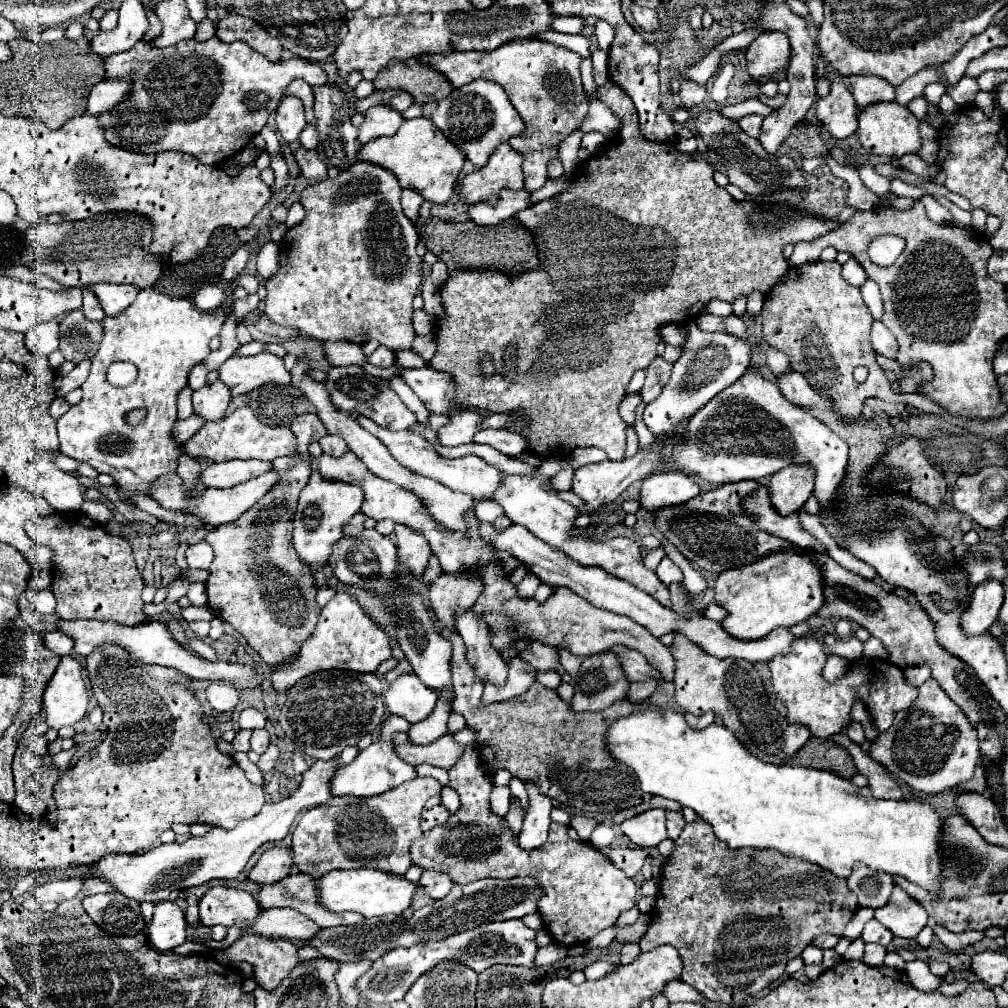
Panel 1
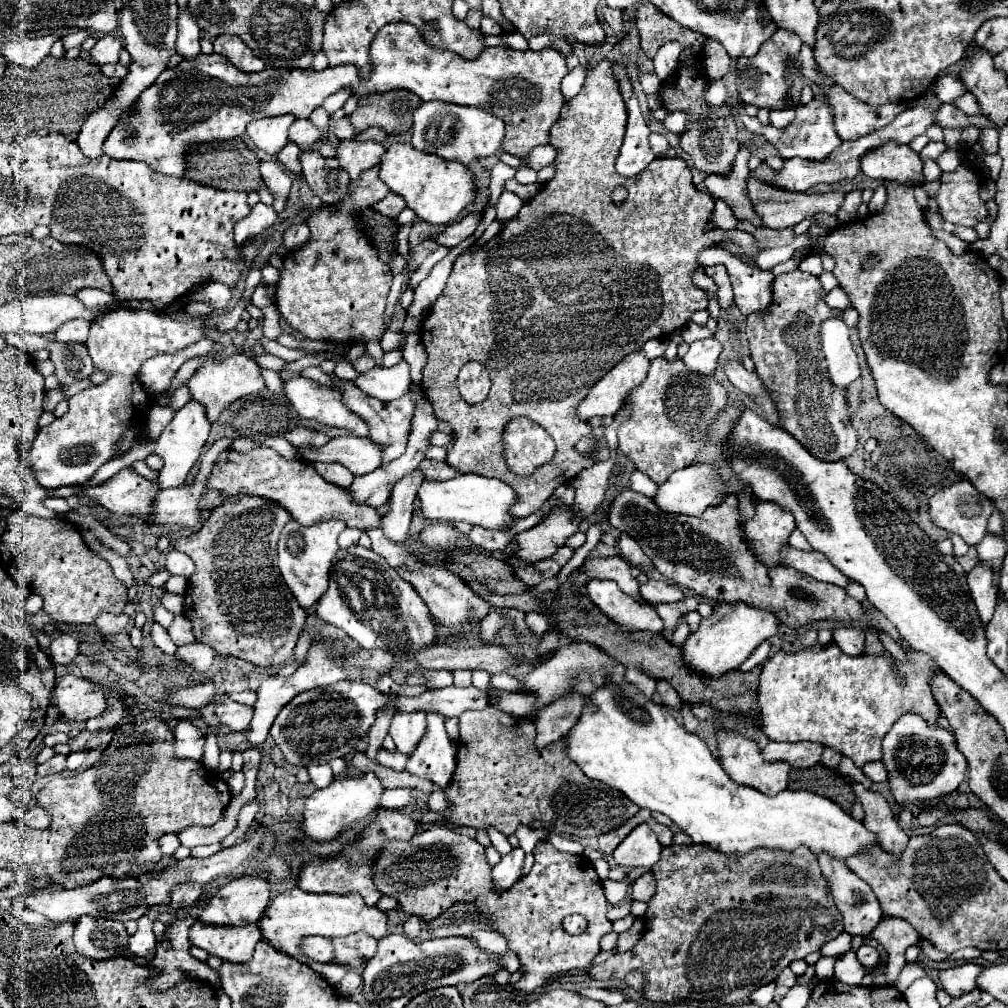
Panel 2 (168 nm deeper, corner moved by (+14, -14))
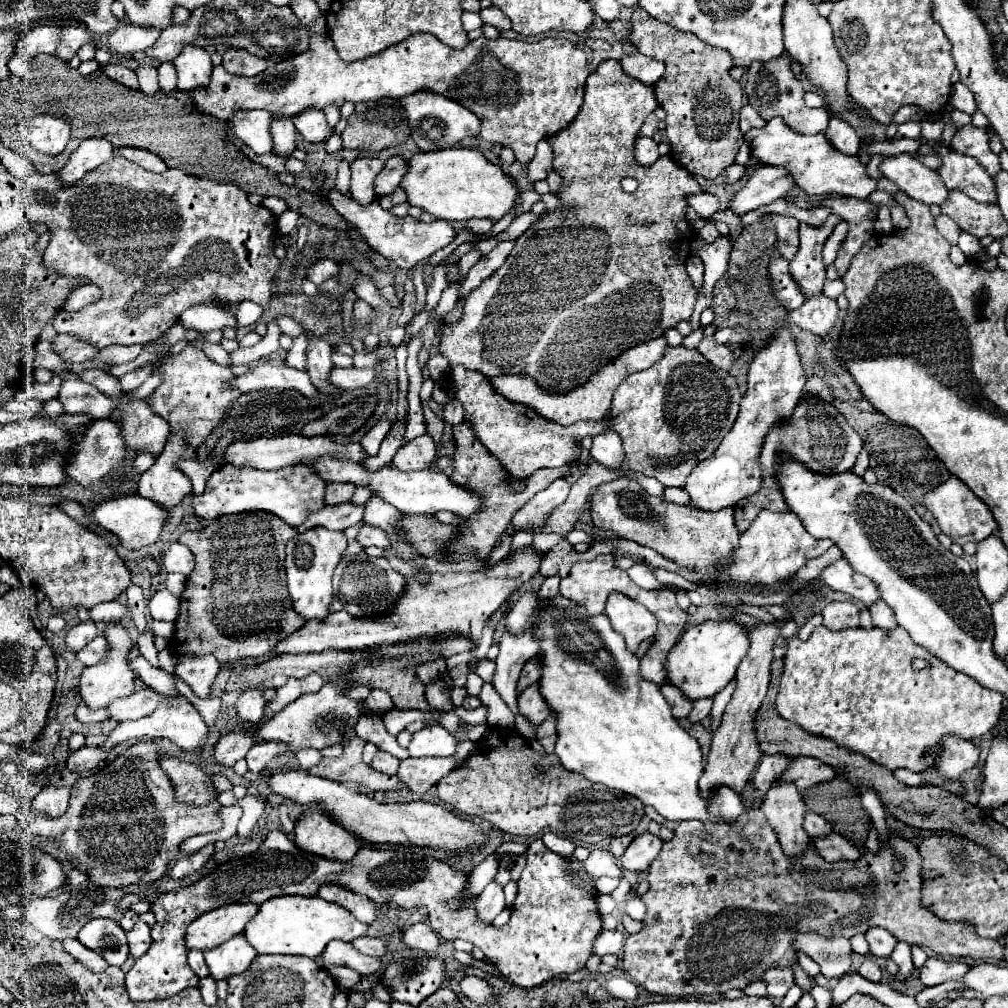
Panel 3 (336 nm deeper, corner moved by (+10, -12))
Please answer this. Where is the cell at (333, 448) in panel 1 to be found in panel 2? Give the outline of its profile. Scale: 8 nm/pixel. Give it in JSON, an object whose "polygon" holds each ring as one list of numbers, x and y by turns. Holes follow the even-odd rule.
{"polygon":[[314,463,314,467,316,467,316,471,328,481,328,483,332,483,332,485,336,485,336,487,342,487,342,489,350,489,350,485,352,485,352,479,354,479,354,475,350,473,350,471,346,471,346,467,342,467,340,463,336,465,336,463]]}

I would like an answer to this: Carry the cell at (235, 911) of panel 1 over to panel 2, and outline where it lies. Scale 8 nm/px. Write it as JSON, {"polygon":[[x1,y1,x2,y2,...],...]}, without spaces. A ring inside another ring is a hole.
{"polygon":[[196,923,190,929,192,945,204,949,208,955,216,955,222,961,246,963,254,953,254,945,260,941,258,925,250,927,202,927]]}

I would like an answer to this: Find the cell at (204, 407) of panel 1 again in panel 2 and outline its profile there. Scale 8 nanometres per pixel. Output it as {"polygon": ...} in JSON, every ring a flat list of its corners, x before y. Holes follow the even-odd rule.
{"polygon":[[188,401,178,413,176,417,172,419,172,423,162,431,162,435,156,439,156,441,142,441,142,443,136,443,126,455,122,455,122,459,126,461,124,467,132,467,134,461,138,459,146,459,150,453,156,453,164,459,164,467,160,469,158,473,158,487,160,489,168,489,168,487,180,487,182,483,186,483,186,477,188,473,192,471,192,467,196,465,202,449,204,449,204,443,208,439,208,433,210,433,210,421,206,419,204,415,204,407,200,403,194,403,194,401]]}

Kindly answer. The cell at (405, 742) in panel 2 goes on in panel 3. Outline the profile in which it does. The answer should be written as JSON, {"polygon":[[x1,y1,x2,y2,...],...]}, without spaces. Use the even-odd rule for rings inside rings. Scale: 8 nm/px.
{"polygon":[[424,725,418,733,412,735,410,741,410,757,444,757,454,753,456,739,440,725]]}

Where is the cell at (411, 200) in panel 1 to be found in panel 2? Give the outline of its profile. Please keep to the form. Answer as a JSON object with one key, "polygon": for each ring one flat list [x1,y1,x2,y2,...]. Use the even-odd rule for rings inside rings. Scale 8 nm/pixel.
{"polygon":[[388,193,384,199,380,199,380,201,374,205,374,209,376,209,378,213,382,213,384,217,390,217,390,219,396,219,398,213,400,213,404,207,406,207,404,199,402,199,400,195,396,195,396,193]]}

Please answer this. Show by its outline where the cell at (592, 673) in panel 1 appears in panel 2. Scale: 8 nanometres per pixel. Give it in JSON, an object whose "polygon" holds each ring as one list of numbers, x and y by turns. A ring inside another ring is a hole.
{"polygon":[[574,693,538,711,538,719,536,719,538,733,534,741,536,749,544,749,546,745,562,739,562,735,566,735,578,721,582,707,584,707,584,695]]}

